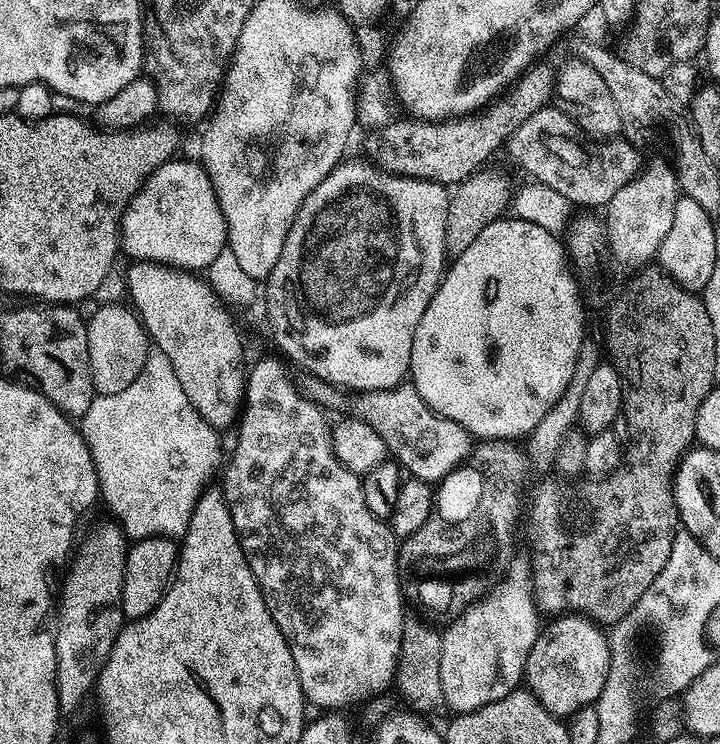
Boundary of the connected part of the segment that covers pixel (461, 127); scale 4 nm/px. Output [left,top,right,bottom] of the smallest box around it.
[375,62,557,186]

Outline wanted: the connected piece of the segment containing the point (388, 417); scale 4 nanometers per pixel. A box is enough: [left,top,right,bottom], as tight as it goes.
[355,382,473,482]

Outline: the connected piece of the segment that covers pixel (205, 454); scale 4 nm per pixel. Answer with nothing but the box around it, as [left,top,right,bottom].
[78,350,221,541]

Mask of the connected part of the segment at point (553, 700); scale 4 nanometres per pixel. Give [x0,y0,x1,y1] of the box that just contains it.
[524,614,612,718]

